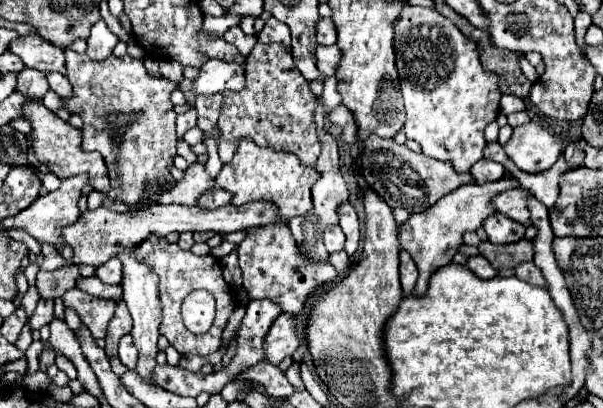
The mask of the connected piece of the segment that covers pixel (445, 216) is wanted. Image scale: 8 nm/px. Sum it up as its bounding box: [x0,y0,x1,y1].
[399,177,519,295]

